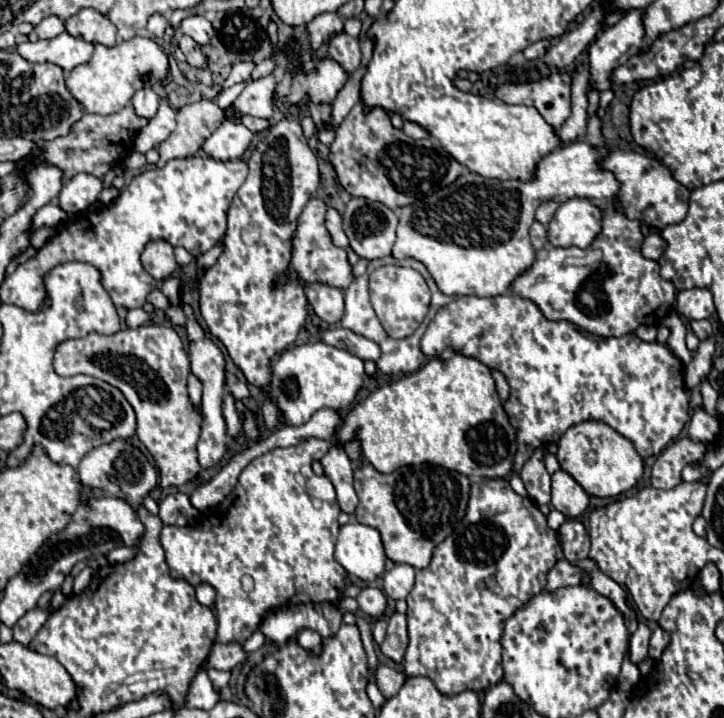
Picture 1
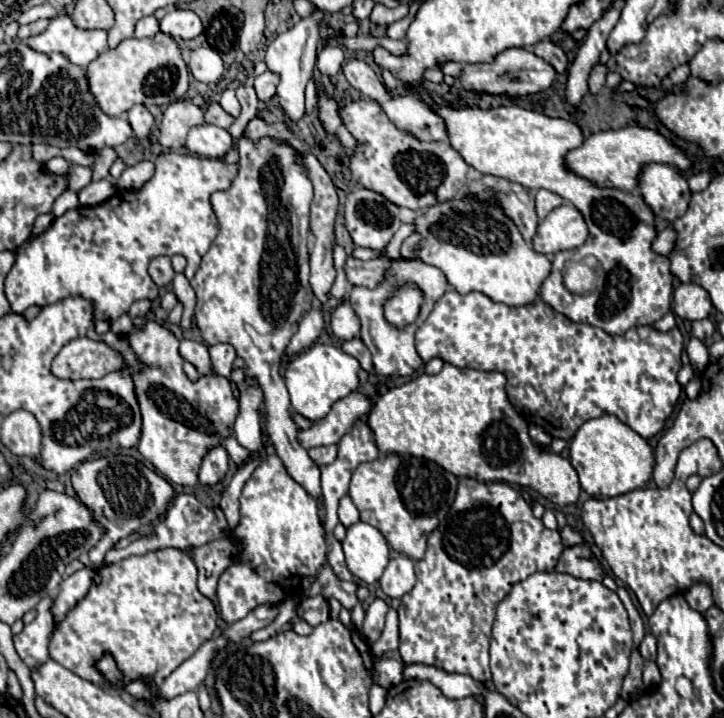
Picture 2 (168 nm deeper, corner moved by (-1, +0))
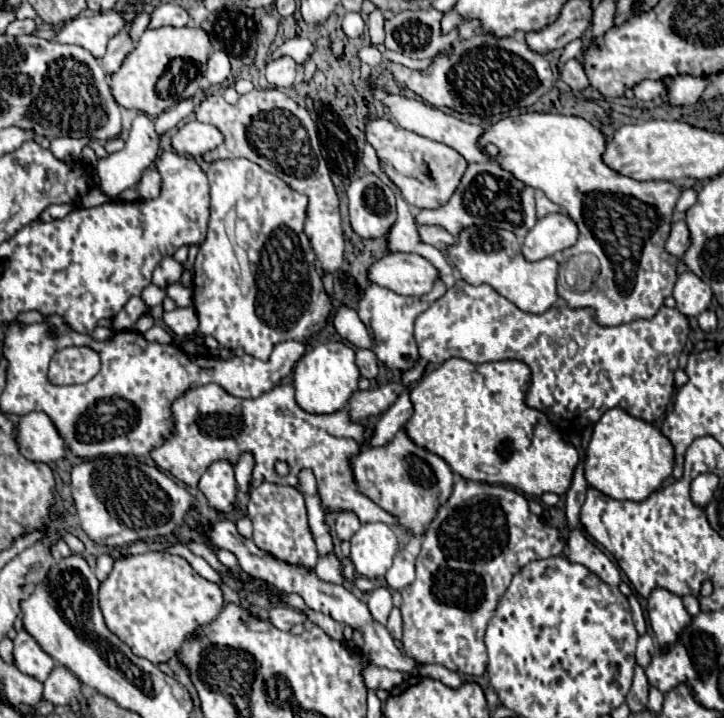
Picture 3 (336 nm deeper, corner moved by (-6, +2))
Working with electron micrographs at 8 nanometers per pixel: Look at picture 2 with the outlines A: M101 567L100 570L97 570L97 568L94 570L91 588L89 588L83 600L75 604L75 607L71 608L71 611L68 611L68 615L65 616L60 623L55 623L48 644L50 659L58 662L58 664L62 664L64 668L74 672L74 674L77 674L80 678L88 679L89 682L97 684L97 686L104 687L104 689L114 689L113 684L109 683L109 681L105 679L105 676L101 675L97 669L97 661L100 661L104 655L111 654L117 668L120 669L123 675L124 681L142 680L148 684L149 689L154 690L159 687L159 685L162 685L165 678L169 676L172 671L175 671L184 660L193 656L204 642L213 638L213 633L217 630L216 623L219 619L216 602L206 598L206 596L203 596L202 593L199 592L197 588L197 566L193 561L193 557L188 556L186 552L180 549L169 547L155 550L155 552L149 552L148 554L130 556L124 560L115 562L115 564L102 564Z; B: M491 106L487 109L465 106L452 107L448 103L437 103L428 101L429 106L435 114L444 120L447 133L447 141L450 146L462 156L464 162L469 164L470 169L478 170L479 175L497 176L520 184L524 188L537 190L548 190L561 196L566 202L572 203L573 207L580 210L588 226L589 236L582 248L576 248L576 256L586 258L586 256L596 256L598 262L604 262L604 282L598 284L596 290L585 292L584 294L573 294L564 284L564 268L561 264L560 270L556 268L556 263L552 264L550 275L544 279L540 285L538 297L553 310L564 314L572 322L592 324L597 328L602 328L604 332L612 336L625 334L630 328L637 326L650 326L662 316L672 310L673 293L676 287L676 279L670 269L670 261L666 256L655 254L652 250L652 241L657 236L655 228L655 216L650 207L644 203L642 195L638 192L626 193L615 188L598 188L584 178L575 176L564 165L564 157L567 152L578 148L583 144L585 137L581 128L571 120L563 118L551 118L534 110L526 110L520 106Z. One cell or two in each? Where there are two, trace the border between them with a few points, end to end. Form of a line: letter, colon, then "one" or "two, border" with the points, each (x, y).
A: one
B: one

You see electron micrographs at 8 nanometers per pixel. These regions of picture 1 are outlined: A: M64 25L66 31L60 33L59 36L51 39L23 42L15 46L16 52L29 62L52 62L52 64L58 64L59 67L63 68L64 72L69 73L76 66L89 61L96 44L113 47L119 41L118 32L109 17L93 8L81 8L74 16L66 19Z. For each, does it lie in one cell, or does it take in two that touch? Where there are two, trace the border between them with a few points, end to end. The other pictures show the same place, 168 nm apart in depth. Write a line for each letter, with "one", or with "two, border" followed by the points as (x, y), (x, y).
A: two, border (66, 31), (81, 37), (95, 44)

